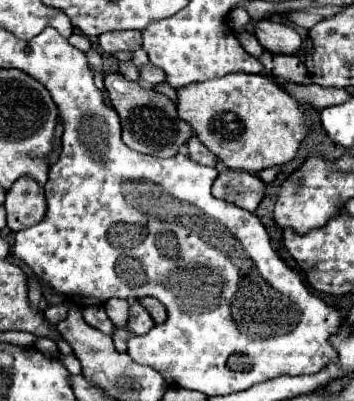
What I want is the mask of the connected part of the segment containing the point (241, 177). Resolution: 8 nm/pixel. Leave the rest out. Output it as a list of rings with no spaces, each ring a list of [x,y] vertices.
[[[224,170],[218,174],[212,186],[212,194],[222,200],[230,200],[240,208],[254,212],[264,198],[264,182],[248,172]]]

